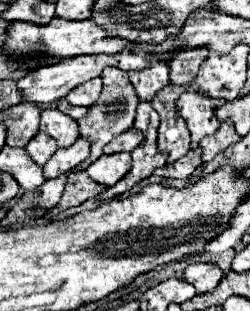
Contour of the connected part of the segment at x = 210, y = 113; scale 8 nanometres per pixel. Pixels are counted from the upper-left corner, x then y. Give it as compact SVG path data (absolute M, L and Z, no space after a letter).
M184 92L178 102L176 108L180 112L180 116L186 120L188 130L192 134L192 150L198 148L198 142L216 132L220 122L216 120L216 108L222 106L224 100L212 100L210 96L202 96L202 92Z

